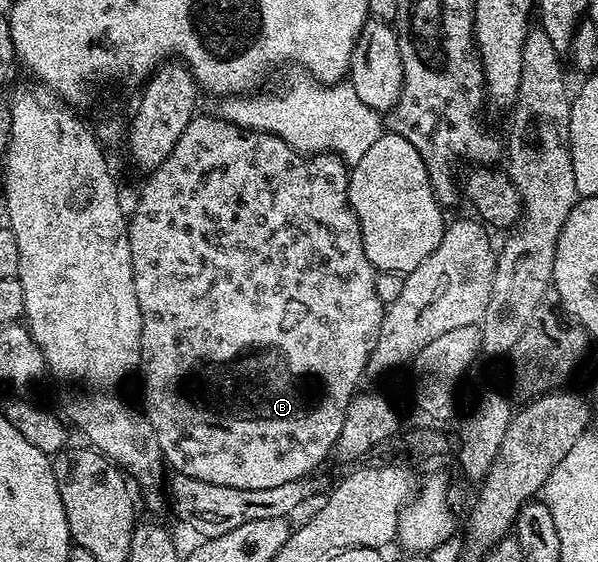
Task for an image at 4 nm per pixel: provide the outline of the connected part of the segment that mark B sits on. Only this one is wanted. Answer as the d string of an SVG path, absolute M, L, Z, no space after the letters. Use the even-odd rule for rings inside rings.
M196 116L196 117L194 117L194 118L192 118L192 119L191 119L191 123L190 123L190 124L189 124L189 125L188 125L188 126L187 126L187 127L186 127L186 128L185 128L185 132L181 132L181 136L180 136L180 137L179 137L179 139L178 139L178 140L177 140L177 144L176 144L176 145L175 145L175 147L174 147L174 148L173 148L173 149L172 149L172 150L171 150L171 151L170 151L170 152L169 152L169 156L168 156L168 157L167 157L167 158L166 158L166 160L164 160L164 162L162 162L162 164L160 164L160 166L157 166L157 167L155 167L155 169L154 169L154 170L152 170L152 171L150 171L150 173L148 173L148 174L147 174L147 175L146 175L146 178L147 178L147 183L145 183L145 184L144 184L144 186L143 186L143 191L141 191L141 192L140 192L140 194L139 194L139 199L137 199L137 200L136 200L136 202L135 202L135 211L133 211L133 212L132 212L132 211L130 211L130 214L129 214L129 221L128 221L128 223L127 223L127 240L128 240L128 242L129 242L129 252L130 252L130 253L131 253L131 268L132 268L132 270L133 270L133 280L134 280L134 281L135 281L135 291L136 291L136 292L137 292L137 304L138 304L138 305L139 305L139 307L140 307L140 308L141 308L141 340L140 340L140 341L139 341L139 366L140 366L140 367L141 367L141 371L142 371L142 370L143 370L143 406L142 406L142 405L141 405L141 413L142 413L142 415L143 415L143 417L144 417L144 418L146 418L146 419L147 419L147 422L148 422L148 424L149 424L149 425L151 425L151 427L152 427L152 428L153 428L153 432L154 432L154 433L155 433L155 435L156 435L156 436L157 436L157 444L158 444L158 445L159 445L159 450L160 450L160 451L161 451L161 453L162 453L162 454L163 454L163 457L164 457L164 459L165 459L165 462L166 462L166 465L167 465L167 466L168 466L168 467L170 467L170 469L171 469L171 470L172 470L172 471L175 471L175 472L178 472L178 473L181 473L181 474L189 474L189 475L194 475L194 476L195 476L195 478L196 478L196 479L197 479L197 480L203 480L203 481L209 481L209 482L210 482L210 484L219 484L219 485L228 485L228 486L230 486L230 488L245 488L245 489L263 489L263 488L274 488L274 487L276 487L276 486L278 486L278 485L279 485L279 484L284 484L284 483L288 483L288 482L289 482L289 480L297 480L297 478L298 478L298 477L305 477L305 476L307 476L307 475L314 475L314 474L315 474L315 473L316 473L316 471L318 471L318 470L319 470L319 469L317 469L317 468L318 468L318 466L319 466L319 465L321 465L321 464L322 464L322 462L323 462L323 461L325 461L325 460L326 460L326 458L327 458L327 457L329 457L329 456L330 456L330 457L332 457L332 454L333 454L333 451L334 451L334 449L335 449L335 446L336 446L336 444L338 444L338 443L339 443L339 437L340 437L340 436L341 436L341 428L342 428L342 427L343 427L343 411L344 411L344 410L343 410L343 409L341 409L341 404L329 404L329 406L325 406L325 408L319 408L319 412L317 412L317 406L315 406L315 404L305 404L305 398L303 398L303 396L305 396L305 394L303 394L303 386L307 386L307 384L305 384L305 376L307 376L307 372L313 372L313 374L317 374L317 372L323 372L323 370L327 370L327 368L329 368L329 366L337 366L337 370L343 370L343 378L345 378L345 386L348 386L348 387L349 387L349 388L350 388L350 389L352 389L352 390L353 390L353 389L354 389L354 388L355 388L355 387L356 387L356 384L357 384L357 383L358 383L358 382L359 382L359 381L360 381L360 379L362 379L362 378L363 378L363 377L364 377L364 374L365 374L365 371L364 371L364 370L357 370L357 350L355 350L355 334L353 334L353 332L355 332L355 330L357 330L357 278L369 278L369 272L377 272L377 271L376 271L376 269L375 269L375 265L374 265L374 264L372 264L372 263L371 263L371 261L370 261L370 260L369 260L369 256L365 256L365 244L364 244L364 243L363 243L363 241L362 241L362 240L361 240L361 228L360 228L360 227L359 227L359 221L358 221L358 220L357 220L357 216L356 216L356 215L355 215L355 213L354 213L354 212L353 212L353 208L352 208L352 207L351 207L351 205L350 205L350 204L349 204L349 196L348 196L348 195L347 195L347 179L348 179L348 177L349 177L349 166L348 166L348 163L346 163L346 162L344 162L344 161L343 161L343 159L342 159L342 158L340 158L340 157L339 157L339 155L338 155L338 154L333 154L333 153L330 153L330 152L311 152L311 153L308 153L308 154L306 154L306 153L303 153L303 152L300 152L300 151L298 151L298 150L296 150L296 149L295 149L295 147L293 147L293 146L290 146L290 145L289 145L289 144L288 144L288 142L287 142L287 141L286 141L286 140L284 140L284 139L283 139L283 138L279 138L279 137L278 137L278 136L276 136L276 134L269 134L269 133L266 133L266 132L264 132L264 131L261 131L261 130L248 130L248 129L246 129L246 128L244 128L244 127L242 127L242 126L236 126L236 125L235 125L235 123L234 123L234 122L229 122L229 121L227 121L227 119L226 119L226 118L224 118L224 117L222 117L222 116L216 116L216 118L202 118L202 116Z

